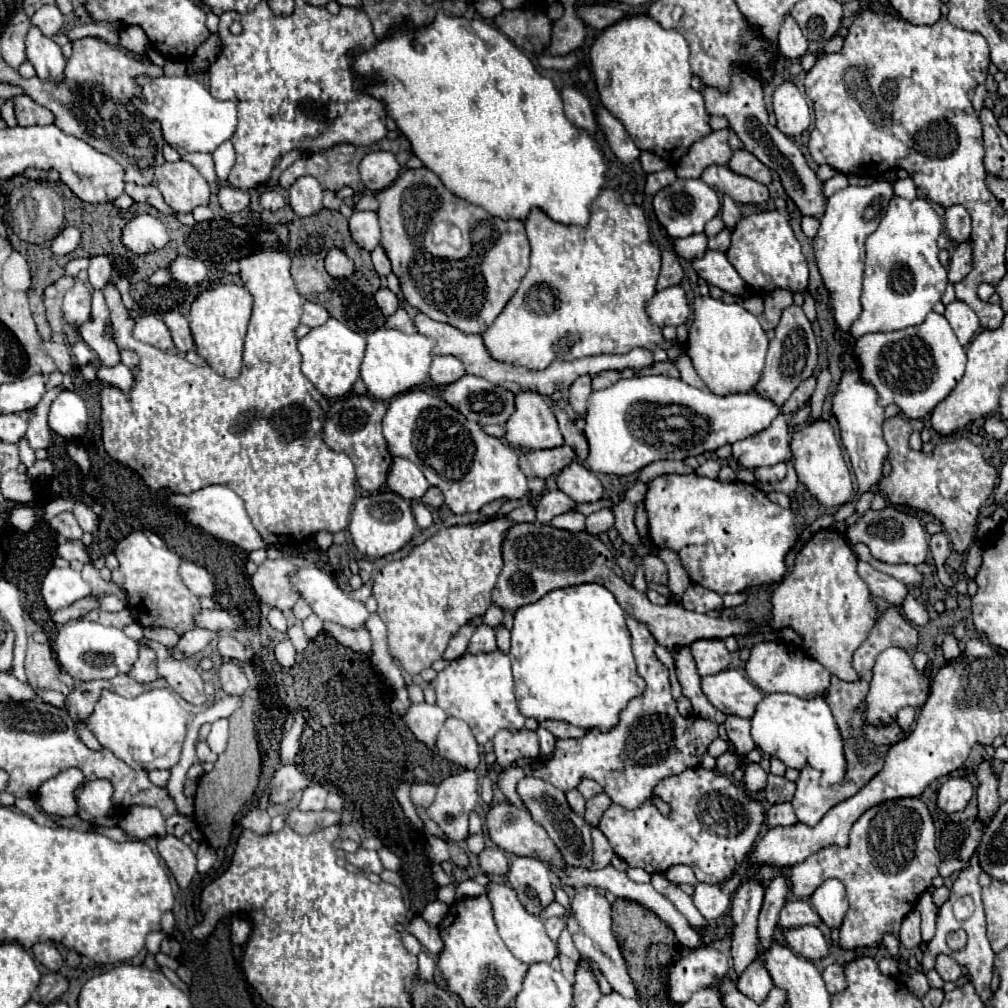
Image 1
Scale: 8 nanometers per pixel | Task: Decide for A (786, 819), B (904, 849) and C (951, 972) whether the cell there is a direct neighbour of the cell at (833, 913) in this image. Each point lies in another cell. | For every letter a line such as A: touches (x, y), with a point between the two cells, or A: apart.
A: apart
B: touches (845, 891)
C: apart

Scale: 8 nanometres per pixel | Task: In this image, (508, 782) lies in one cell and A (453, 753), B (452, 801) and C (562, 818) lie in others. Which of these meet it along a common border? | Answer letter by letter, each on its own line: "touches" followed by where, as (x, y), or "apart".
A: apart
B: apart
C: touches (516, 791)

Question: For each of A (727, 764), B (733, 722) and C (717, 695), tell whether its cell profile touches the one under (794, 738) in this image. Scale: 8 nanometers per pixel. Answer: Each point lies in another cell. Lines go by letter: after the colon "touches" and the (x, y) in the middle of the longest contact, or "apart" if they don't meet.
A: apart
B: touches (751, 735)
C: touches (756, 705)

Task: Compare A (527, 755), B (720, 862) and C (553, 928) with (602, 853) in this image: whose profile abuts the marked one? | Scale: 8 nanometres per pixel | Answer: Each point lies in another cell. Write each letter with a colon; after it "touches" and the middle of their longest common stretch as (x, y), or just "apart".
A: apart
B: touches (607, 839)
C: apart

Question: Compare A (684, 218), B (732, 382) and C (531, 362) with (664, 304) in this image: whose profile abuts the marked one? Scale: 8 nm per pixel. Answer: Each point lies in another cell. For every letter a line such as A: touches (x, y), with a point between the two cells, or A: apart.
A: apart
B: touches (691, 313)
C: touches (647, 314)

